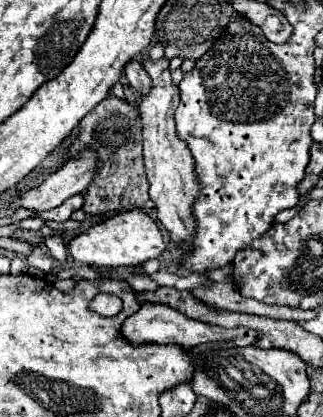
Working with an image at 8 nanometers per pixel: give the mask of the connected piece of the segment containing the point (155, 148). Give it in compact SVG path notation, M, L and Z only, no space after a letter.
M162 58L158 62L144 60L144 70L152 78L152 88L140 100L140 116L142 116L142 134L144 134L144 166L150 182L150 198L156 204L158 220L170 232L174 242L190 240L194 234L194 218L192 204L200 192L200 186L194 176L194 158L184 142L178 140L174 128L174 110L180 102L180 92L172 84L168 60Z

